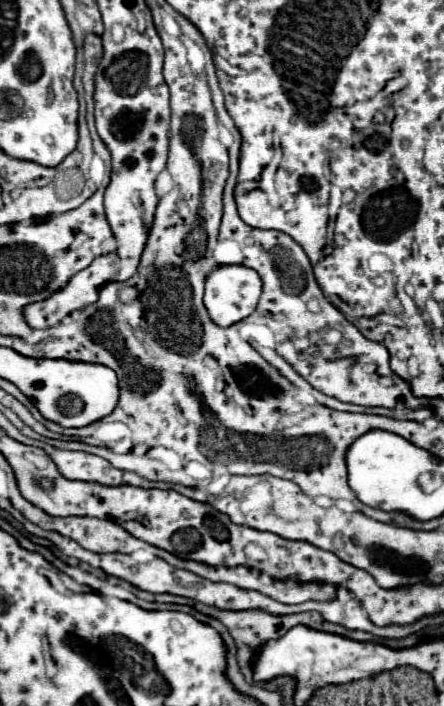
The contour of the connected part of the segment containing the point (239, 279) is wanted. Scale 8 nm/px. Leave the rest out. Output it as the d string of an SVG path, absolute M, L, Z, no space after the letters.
M220 266L206 278L204 306L206 306L212 322L226 328L254 312L260 292L262 292L262 280L258 278L256 270L250 270L246 266Z

